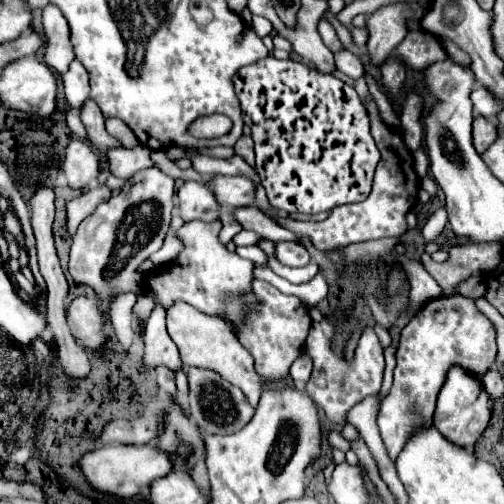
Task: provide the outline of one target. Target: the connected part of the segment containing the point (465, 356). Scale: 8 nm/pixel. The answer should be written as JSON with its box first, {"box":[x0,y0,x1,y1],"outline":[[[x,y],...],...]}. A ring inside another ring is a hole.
{"box":[378,296,496,460],"outline":[[[450,296],[426,302],[422,310],[402,328],[396,352],[398,364],[394,370],[394,384],[390,394],[382,400],[378,414],[378,428],[388,456],[394,460],[412,434],[432,426],[436,396],[452,366],[460,366],[476,378],[482,378],[494,366],[496,352],[496,328],[476,310],[472,298]]]}

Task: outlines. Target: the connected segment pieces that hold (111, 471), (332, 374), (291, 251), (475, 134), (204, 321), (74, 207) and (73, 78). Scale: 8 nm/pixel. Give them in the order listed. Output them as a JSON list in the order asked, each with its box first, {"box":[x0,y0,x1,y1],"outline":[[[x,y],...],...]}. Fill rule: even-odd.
[{"box":[78,444,170,498],"outline":[[[110,444],[100,450],[86,452],[78,460],[78,472],[86,480],[86,484],[102,494],[112,494],[116,498],[132,498],[136,496],[142,488],[148,488],[150,480],[166,476],[170,472],[170,460],[168,454],[156,450],[150,444],[142,446],[120,446],[120,444]]]},{"box":[304,322,384,422],"outline":[[[316,322],[310,328],[308,340],[304,342],[304,352],[312,356],[314,360],[314,370],[312,370],[312,380],[306,382],[306,392],[308,396],[326,412],[326,416],[332,422],[344,422],[348,408],[358,404],[370,394],[378,394],[382,386],[382,374],[384,374],[384,348],[374,332],[374,328],[366,328],[358,341],[356,356],[352,362],[346,362],[344,358],[334,358],[330,338],[322,332],[320,324]],[[346,362],[346,364],[344,364]]]},{"box":[276,242,310,266],"outline":[[[276,242],[276,258],[286,266],[306,266],[310,262],[310,254],[298,242]]]},{"box":[472,116,496,154],"outline":[[[484,116],[474,118],[474,130],[472,130],[472,144],[478,154],[482,154],[492,140],[496,138],[496,124]]]},{"box":[166,300,264,408],"outline":[[[178,300],[166,310],[166,326],[172,342],[178,346],[180,360],[184,366],[204,366],[216,370],[230,384],[238,386],[254,408],[258,406],[258,400],[264,392],[264,378],[256,372],[250,352],[238,342],[238,338],[222,318],[208,316],[190,306],[188,302]]]},{"box":[66,186,110,236],"outline":[[[98,186],[94,190],[86,190],[84,194],[76,196],[74,200],[66,202],[66,228],[68,228],[68,234],[74,236],[78,224],[86,216],[90,216],[96,210],[98,204],[102,204],[104,200],[108,200],[108,196],[110,196],[110,188]]]},{"box":[62,60,90,110],"outline":[[[74,60],[74,62],[70,64],[70,70],[62,76],[62,82],[64,82],[66,102],[68,102],[74,110],[80,110],[80,108],[84,106],[84,102],[88,100],[88,94],[90,94],[86,68],[84,68],[78,60]]]}]

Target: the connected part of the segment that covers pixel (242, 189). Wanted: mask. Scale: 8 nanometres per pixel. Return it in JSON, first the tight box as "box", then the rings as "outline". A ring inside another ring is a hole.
{"box":[210,176,254,216],"outline":[[[210,176],[210,190],[219,203],[220,216],[238,206],[250,206],[254,202],[254,184],[242,176]]]}

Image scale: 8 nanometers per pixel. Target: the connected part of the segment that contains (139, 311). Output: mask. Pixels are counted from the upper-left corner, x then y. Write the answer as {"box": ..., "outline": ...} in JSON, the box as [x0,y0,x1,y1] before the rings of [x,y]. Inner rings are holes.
{"box":[134,294,154,320],"outline":[[[142,294],[142,296],[138,298],[138,302],[136,302],[136,306],[134,306],[134,316],[138,316],[138,318],[142,318],[142,320],[146,320],[152,308],[154,308],[154,302],[152,302],[150,298],[146,298],[146,294]]]}

